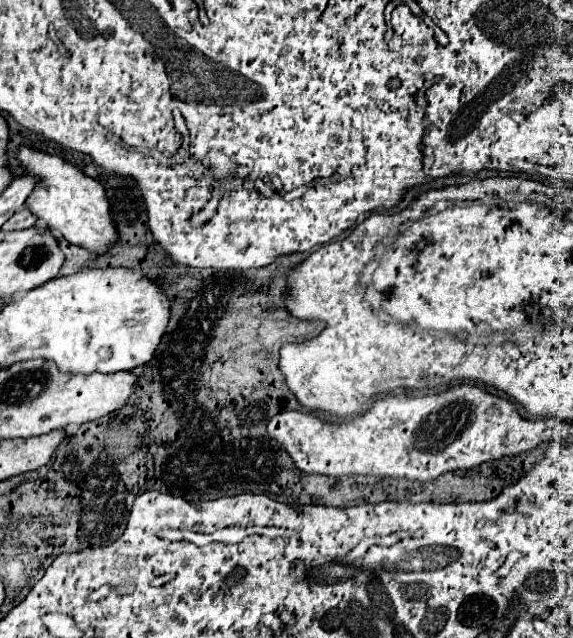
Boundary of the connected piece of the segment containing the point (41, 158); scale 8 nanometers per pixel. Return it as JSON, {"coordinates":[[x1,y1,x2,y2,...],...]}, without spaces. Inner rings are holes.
{"coordinates":[[28,146,18,148,18,160,28,174,36,174,40,178,36,190,26,200,26,206,40,220,44,220,50,230,58,230,70,244,80,246,98,256,106,254,118,244,120,236,110,214,110,202,104,192,104,186,98,180,86,176,84,172,80,172,58,156,44,154]]}

